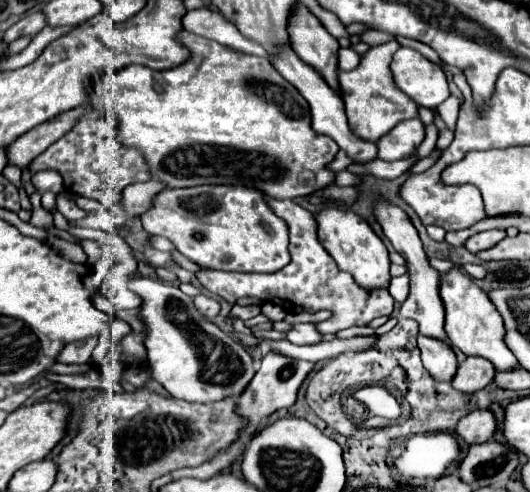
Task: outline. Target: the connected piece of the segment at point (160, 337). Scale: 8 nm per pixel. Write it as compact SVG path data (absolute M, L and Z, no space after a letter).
M136 277L128 283L128 287L142 297L142 311L140 317L146 325L146 349L148 349L148 365L152 369L152 377L174 397L174 399L184 399L190 403L212 403L220 401L226 397L238 397L244 393L244 387L254 377L254 365L248 349L244 349L240 343L236 343L230 335L220 331L214 323L206 321L194 307L192 297L184 295L178 287L156 281L156 279L146 279L146 277Z

